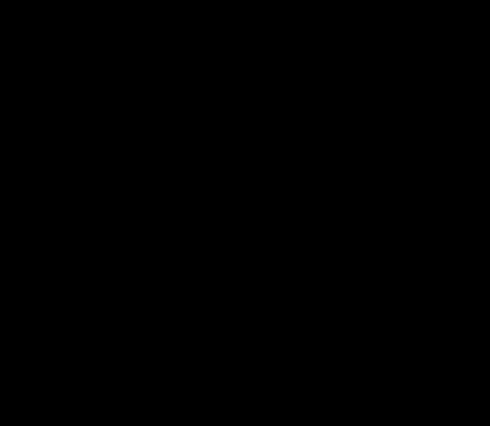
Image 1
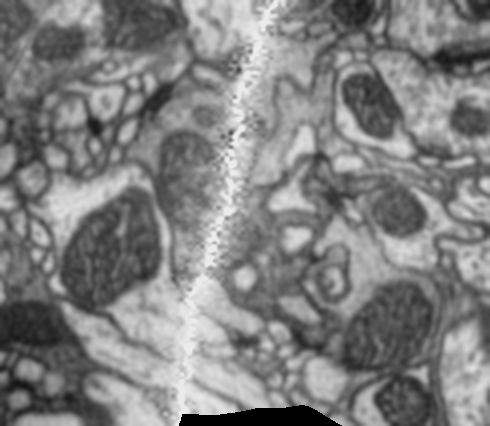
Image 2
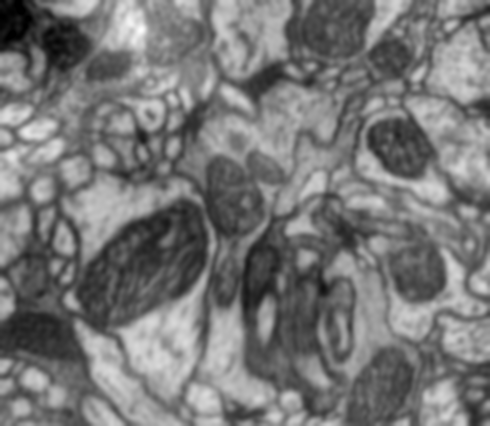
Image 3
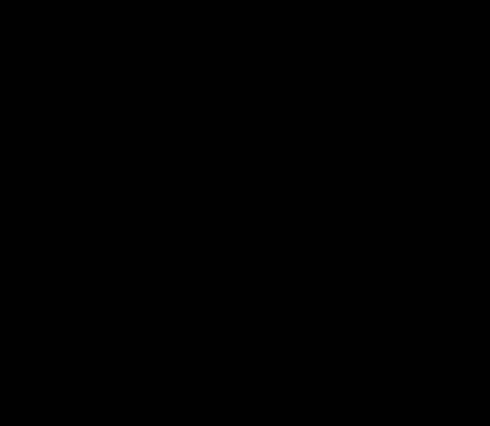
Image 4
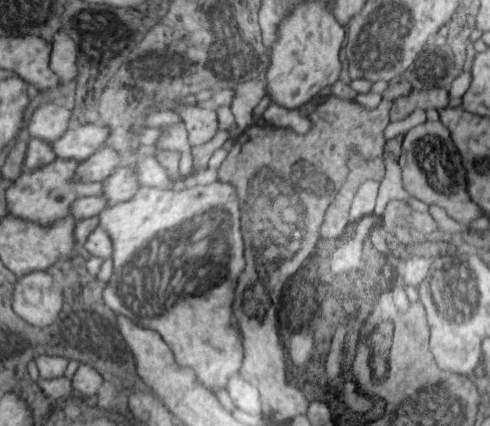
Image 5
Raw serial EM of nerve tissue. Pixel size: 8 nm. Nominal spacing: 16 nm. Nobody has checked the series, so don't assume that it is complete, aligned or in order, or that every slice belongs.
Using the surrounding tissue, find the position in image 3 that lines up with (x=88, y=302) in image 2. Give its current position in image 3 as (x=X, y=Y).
(x=101, y=321)

